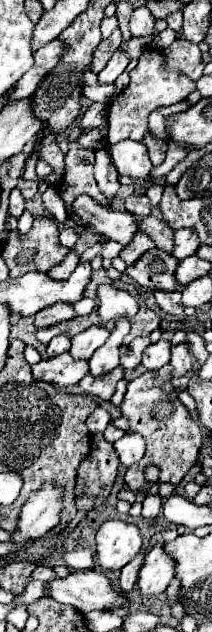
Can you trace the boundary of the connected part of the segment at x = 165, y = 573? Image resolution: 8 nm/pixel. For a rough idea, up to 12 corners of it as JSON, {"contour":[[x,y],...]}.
{"contour":[[157,543],[139,571],[141,597],[159,597],[173,579],[171,559]]}

